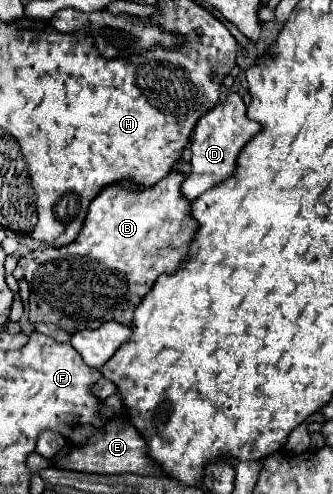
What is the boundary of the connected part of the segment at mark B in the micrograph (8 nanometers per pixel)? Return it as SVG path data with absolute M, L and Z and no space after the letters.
M169 173L153 187L137 189L129 183L109 185L103 189L89 205L89 213L79 237L67 247L47 247L41 245L35 251L19 257L19 265L25 271L25 279L29 283L29 321L37 323L53 323L67 333L95 329L105 321L117 321L129 325L133 319L135 307L143 301L143 297L151 291L157 277L167 273L175 273L187 255L189 241L197 231L195 219L189 215L189 201L181 197L181 173Z

